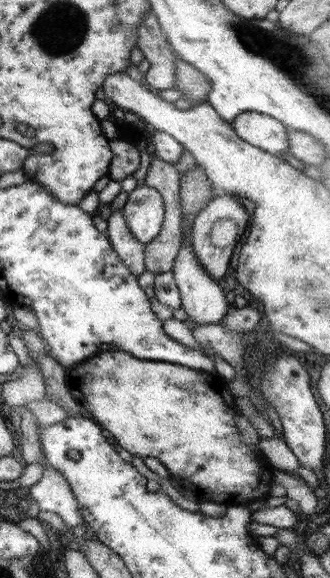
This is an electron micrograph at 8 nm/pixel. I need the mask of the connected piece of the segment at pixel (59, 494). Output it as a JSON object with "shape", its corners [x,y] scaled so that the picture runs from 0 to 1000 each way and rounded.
{"shape":[[[133,806],[127,824],[88,843],[88,853],[115,872],[118,884],[176,891],[188,905],[212,913],[245,905],[264,912],[206,834],[170,810]]]}

